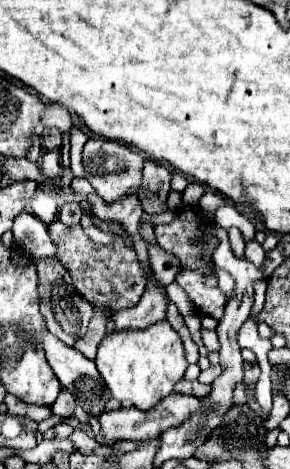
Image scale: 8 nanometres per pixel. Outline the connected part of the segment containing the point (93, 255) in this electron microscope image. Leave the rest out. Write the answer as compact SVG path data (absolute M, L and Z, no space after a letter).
M55 219L49 227L49 235L51 239L57 243L59 253L57 253L57 261L61 261L67 271L73 277L73 285L75 289L79 289L79 293L83 293L83 297L89 303L99 303L99 305L107 305L111 311L121 311L121 309L129 309L133 305L139 303L141 295L145 293L145 275L139 267L137 255L133 249L127 249L121 241L121 237L115 239L113 245L97 245L93 243L81 229L81 225L63 225L59 219Z

